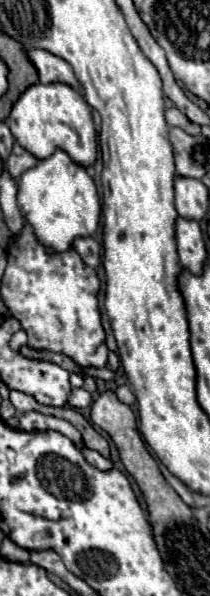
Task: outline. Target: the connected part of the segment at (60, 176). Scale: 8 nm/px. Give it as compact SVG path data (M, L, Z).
M57 150L47 160L39 160L35 168L23 172L17 180L17 204L25 222L33 228L37 240L47 248L47 252L67 252L73 242L83 236L93 236L99 226L101 204L93 180L87 170L73 164L71 158Z

